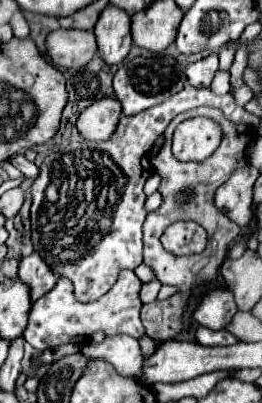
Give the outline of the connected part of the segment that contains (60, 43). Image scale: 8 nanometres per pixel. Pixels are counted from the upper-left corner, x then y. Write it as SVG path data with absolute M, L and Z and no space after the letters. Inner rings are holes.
M56 29L46 39L46 49L56 67L84 67L96 55L96 39L92 31Z

